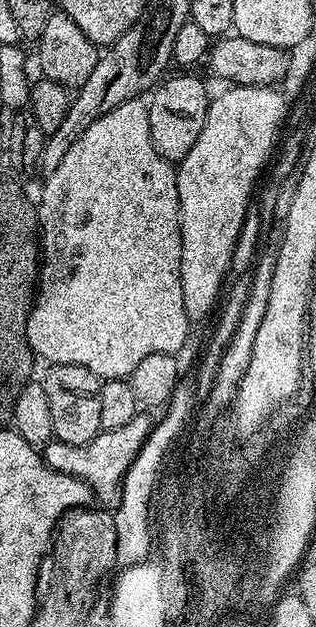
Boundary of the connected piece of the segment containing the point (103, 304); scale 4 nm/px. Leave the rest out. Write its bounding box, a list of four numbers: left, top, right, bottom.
[26,99,190,381]

